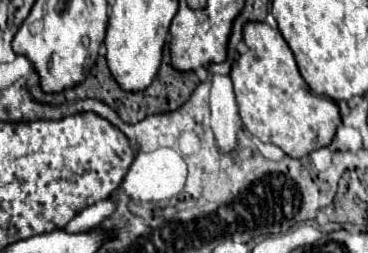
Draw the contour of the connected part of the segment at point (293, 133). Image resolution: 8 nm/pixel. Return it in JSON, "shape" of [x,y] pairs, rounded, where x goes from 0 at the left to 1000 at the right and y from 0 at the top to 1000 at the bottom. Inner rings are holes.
{"shape":[[[671,87],[660,103],[660,158],[677,206],[655,213],[628,269],[628,316],[666,514],[709,561],[753,569],[791,625],[818,625],[894,577],[927,482],[921,427],[905,395],[840,356],[764,126],[726,87]]]}

